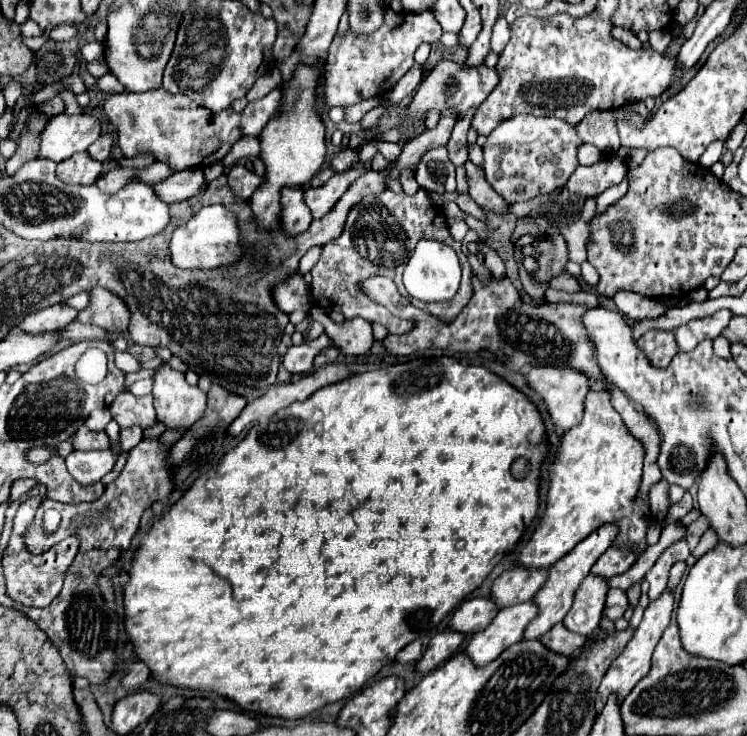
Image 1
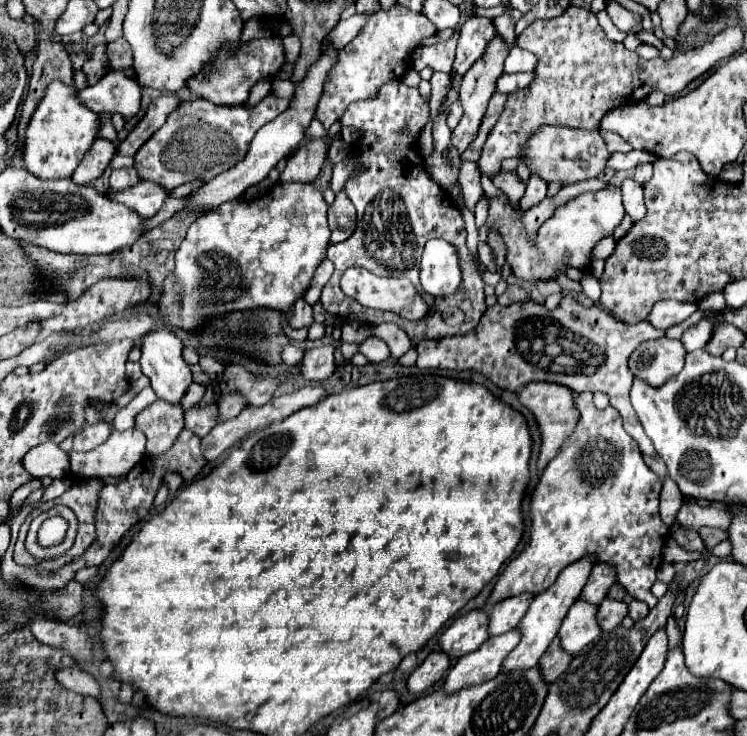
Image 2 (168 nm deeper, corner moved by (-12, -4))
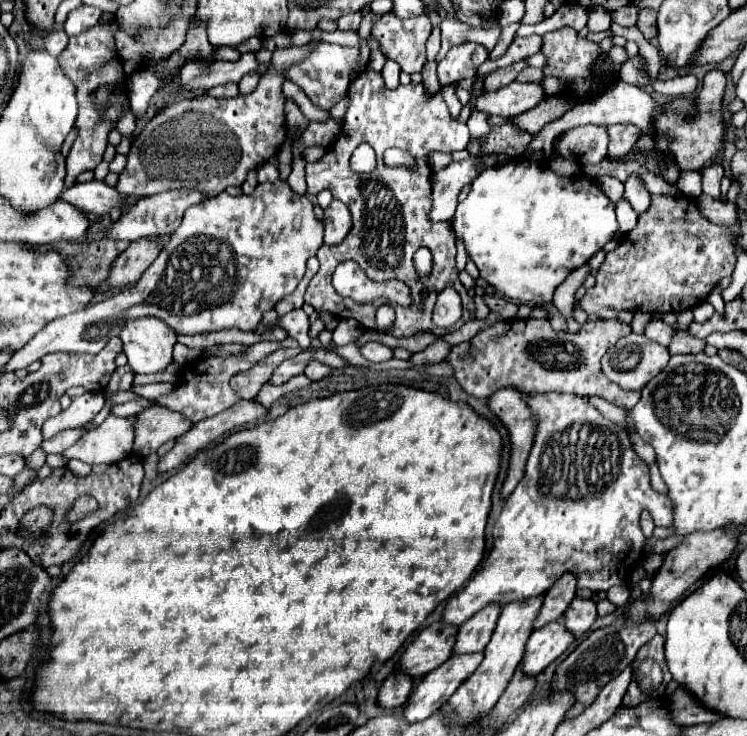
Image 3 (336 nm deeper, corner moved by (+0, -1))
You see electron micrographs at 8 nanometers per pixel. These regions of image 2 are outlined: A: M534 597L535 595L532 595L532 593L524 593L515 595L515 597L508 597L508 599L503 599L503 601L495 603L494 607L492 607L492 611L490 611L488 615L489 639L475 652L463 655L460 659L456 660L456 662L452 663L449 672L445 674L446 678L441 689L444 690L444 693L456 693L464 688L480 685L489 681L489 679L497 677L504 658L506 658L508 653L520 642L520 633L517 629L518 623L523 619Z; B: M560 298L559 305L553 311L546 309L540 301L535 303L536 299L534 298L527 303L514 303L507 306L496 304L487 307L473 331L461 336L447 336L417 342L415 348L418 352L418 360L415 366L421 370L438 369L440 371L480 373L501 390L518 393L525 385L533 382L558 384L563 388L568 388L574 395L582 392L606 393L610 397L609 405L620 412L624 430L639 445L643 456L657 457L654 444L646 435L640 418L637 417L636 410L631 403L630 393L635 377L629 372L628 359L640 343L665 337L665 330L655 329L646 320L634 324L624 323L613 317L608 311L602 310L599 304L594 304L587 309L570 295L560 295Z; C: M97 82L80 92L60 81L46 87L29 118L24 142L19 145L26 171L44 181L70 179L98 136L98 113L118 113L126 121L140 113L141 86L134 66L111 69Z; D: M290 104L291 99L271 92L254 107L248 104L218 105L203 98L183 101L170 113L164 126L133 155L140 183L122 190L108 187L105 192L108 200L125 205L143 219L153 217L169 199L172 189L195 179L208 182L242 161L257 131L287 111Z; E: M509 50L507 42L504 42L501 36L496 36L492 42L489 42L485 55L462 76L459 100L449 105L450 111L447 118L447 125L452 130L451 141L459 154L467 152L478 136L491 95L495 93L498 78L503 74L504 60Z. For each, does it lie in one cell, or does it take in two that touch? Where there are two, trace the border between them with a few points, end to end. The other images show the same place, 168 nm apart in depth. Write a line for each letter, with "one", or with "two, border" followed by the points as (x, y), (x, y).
A: two, border (516, 628), (502, 634), (489, 637)
B: one
C: two, border (79, 92), (78, 96), (96, 114)
D: two, border (140, 180), (157, 183), (169, 192)
E: two, border (459, 100), (462, 115), (453, 130)

